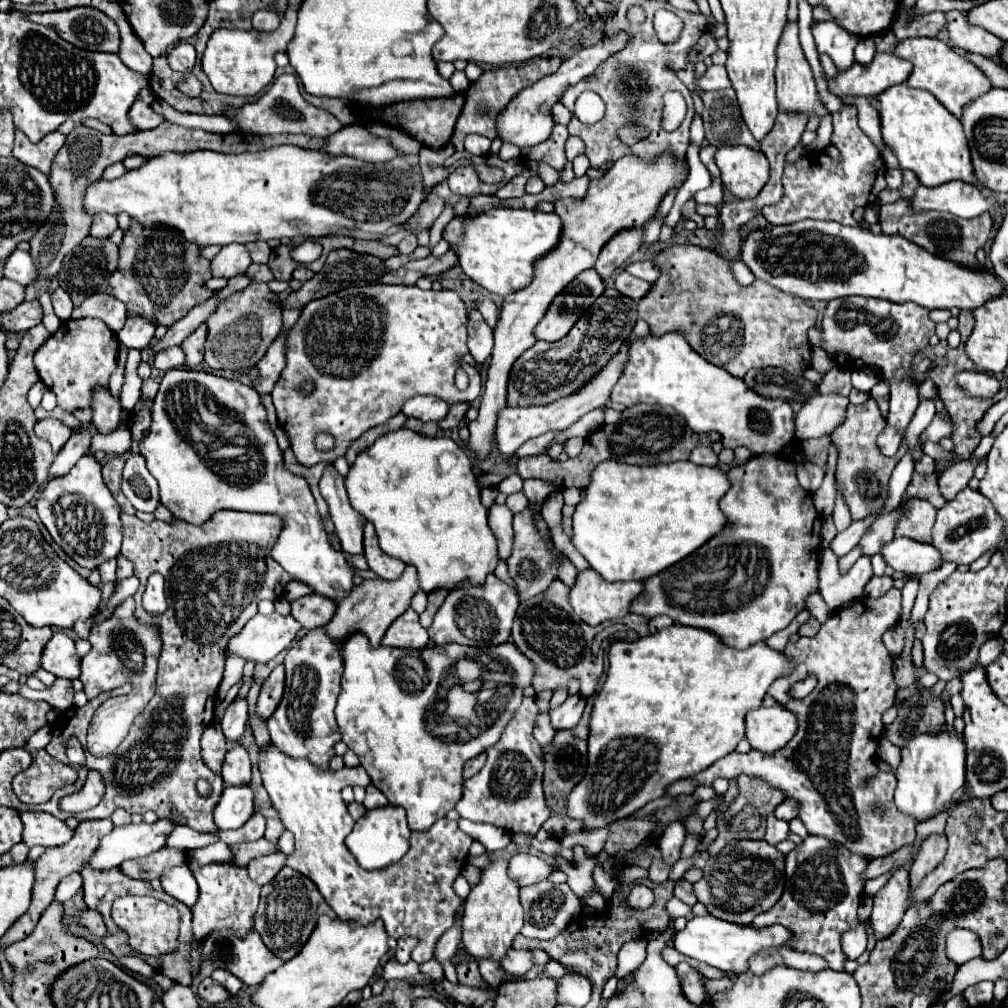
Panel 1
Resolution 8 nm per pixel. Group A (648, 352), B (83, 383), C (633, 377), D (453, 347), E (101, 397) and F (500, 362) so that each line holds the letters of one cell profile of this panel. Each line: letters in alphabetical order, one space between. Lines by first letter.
A C
B
D
E
F

